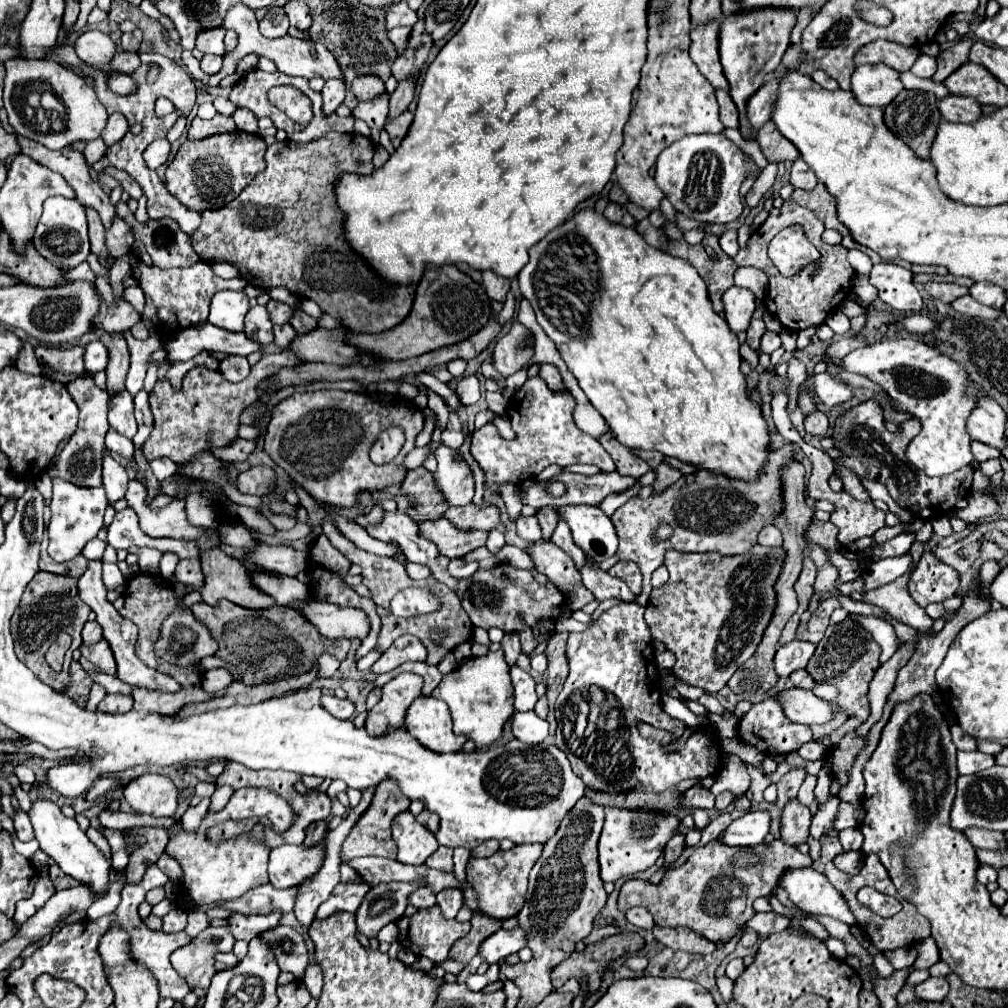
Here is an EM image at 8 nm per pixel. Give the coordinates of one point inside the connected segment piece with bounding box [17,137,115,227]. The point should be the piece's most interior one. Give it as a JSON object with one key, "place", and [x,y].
{"place":[71,164]}

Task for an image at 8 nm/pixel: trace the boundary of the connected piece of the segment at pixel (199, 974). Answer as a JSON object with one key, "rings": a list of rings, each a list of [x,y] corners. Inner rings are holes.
{"rings":[[[207,927],[201,931],[193,943],[177,949],[171,955],[173,969],[183,975],[189,987],[203,987],[207,989],[211,977],[215,975],[213,969],[213,955],[219,951],[231,951],[235,945],[235,937],[227,927]]]}

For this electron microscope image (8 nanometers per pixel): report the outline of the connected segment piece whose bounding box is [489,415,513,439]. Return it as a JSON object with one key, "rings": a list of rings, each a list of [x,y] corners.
{"rings":[[[495,415],[489,423],[493,423],[493,425],[497,427],[497,431],[499,431],[505,439],[513,439],[513,431],[511,431],[509,417],[505,417],[505,415]]]}

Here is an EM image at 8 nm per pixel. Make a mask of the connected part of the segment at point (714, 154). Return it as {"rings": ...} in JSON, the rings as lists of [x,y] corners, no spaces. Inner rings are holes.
{"rings":[[[691,135],[675,141],[671,147],[667,147],[655,163],[655,183],[665,193],[665,197],[673,203],[677,211],[683,215],[701,221],[701,223],[729,223],[735,221],[741,215],[741,197],[739,187],[745,181],[749,173],[759,173],[761,169],[753,163],[751,157],[747,157],[735,143],[731,143],[725,135]]]}

